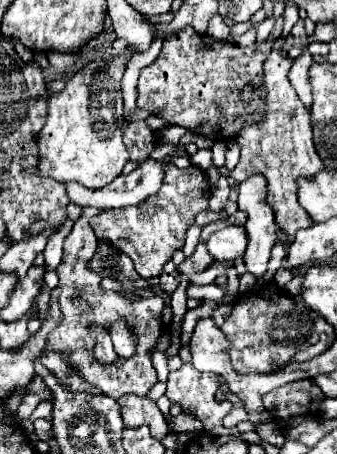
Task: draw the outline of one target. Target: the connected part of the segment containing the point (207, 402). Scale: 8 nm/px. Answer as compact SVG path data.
M183 362L179 370L169 372L165 396L171 400L171 404L179 404L183 408L183 412L197 416L203 422L207 434L221 434L221 420L233 408L233 404L229 404L229 402L217 402L215 400L215 392L219 390L221 380L223 378L219 374L199 372L199 370L195 370L195 366L191 362Z

